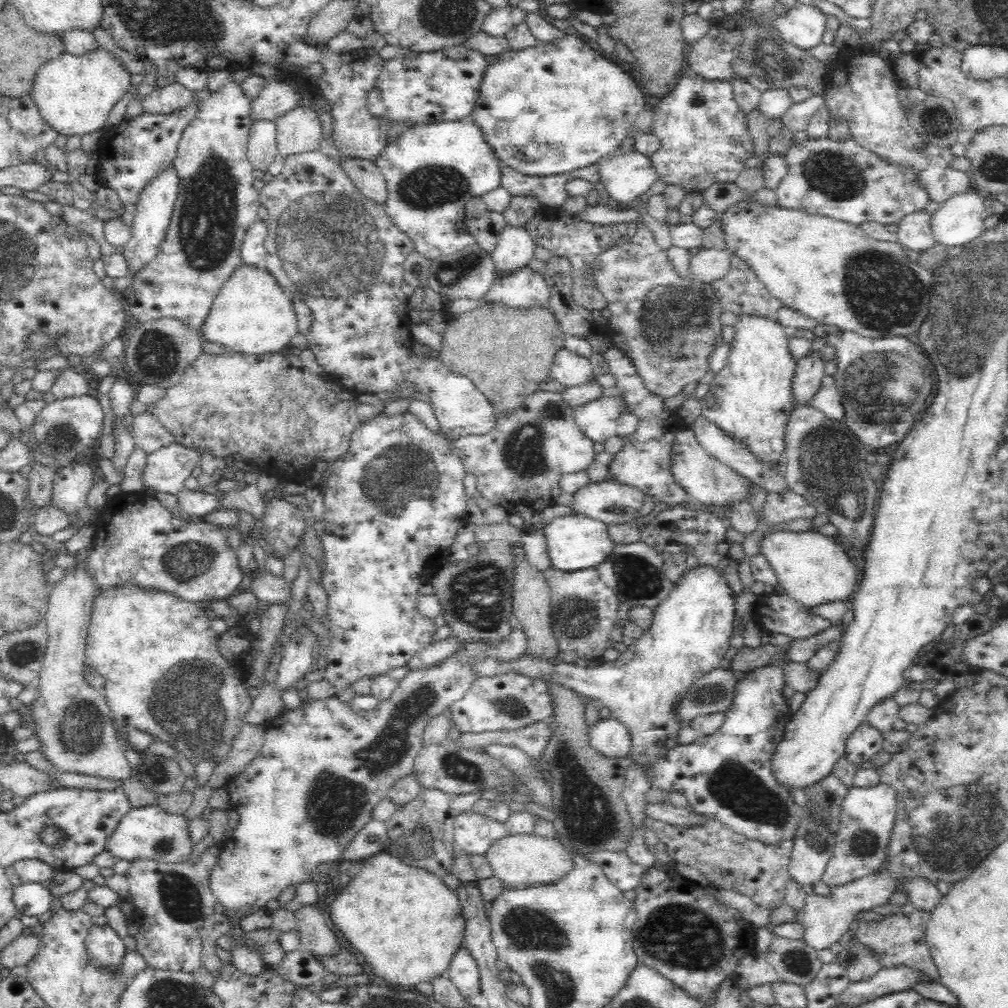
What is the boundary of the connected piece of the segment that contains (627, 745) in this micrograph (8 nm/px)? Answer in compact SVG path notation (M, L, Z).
M613 716L600 719L588 729L589 745L606 758L626 758L632 752L628 727Z

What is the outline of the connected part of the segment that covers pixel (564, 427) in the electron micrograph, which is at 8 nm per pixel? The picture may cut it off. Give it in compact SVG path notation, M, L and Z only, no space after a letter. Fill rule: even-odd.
M540 390L526 396L522 406L519 406L513 410L500 412L496 420L496 426L494 426L494 428L489 430L486 434L454 437L449 440L451 451L462 459L466 472L472 472L472 474L476 476L476 488L478 490L477 494L479 496L483 496L488 501L489 505L500 505L510 514L521 516L525 524L524 530L544 528L545 525L544 522L542 522L542 511L547 506L552 506L555 504L556 495L561 491L558 486L560 478L562 478L562 475L566 473L576 473L582 470L586 471L590 464L594 464L594 460L596 460L594 443L595 442L593 440L586 438L584 433L579 429L579 426L576 424L573 417L573 409L567 406L567 403L562 400L561 393L544 392Z

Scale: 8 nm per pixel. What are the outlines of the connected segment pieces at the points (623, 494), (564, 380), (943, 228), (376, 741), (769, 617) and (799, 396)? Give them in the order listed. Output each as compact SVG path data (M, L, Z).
M616 480L590 482L585 487L579 488L571 494L570 508L576 512L608 524L618 524L636 518L645 500L645 494L633 486L622 484Z
M562 345L553 359L549 378L566 388L582 386L590 380L597 380L598 374L590 359L580 357L578 353L566 348L566 345Z
M972 188L953 194L942 202L933 213L931 223L935 244L949 248L968 244L978 238L991 215L988 198Z
M465 644L454 658L444 660L440 666L432 666L432 668L424 668L424 670L408 669L404 677L398 681L398 686L392 696L387 700L380 701L377 708L373 710L357 710L334 696L326 701L310 700L308 704L303 702L298 711L286 711L278 718L269 721L265 732L265 741L258 754L246 766L242 767L240 772L225 787L229 794L230 808L239 814L239 822L233 829L233 833L230 834L231 836L223 841L225 849L222 850L218 864L214 866L210 875L210 888L218 902L224 907L224 916L228 918L232 913L246 913L248 916L248 914L256 912L257 909L264 908L264 904L268 900L276 898L286 886L308 882L320 864L326 864L326 862L342 864L344 850L354 841L356 834L372 820L374 806L387 797L390 786L397 778L413 772L414 758L424 748L421 732L423 732L426 721L431 716L442 714L454 702L464 698L464 694L470 690L471 682L476 678L470 670L469 660L476 655L488 655L491 652L488 647Z
M777 591L759 596L752 616L762 632L786 635L793 640L814 637L832 625L820 613Z
M810 351L806 357L798 360L791 384L793 408L810 404L825 377L824 368L825 361L818 351Z

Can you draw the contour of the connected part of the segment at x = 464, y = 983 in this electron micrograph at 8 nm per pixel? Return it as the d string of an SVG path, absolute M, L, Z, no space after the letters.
M464 946L452 958L447 975L466 1001L482 993L478 963Z

